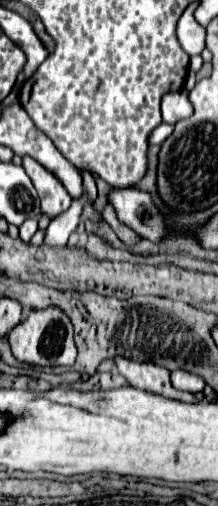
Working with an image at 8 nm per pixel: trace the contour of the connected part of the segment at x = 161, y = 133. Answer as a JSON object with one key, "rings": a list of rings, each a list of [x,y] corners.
{"rings":[[[163,122],[161,126],[157,126],[157,128],[155,128],[155,132],[151,132],[149,142],[151,142],[151,144],[163,144],[163,142],[167,140],[167,136],[171,136],[171,132],[173,132],[173,126]]]}

